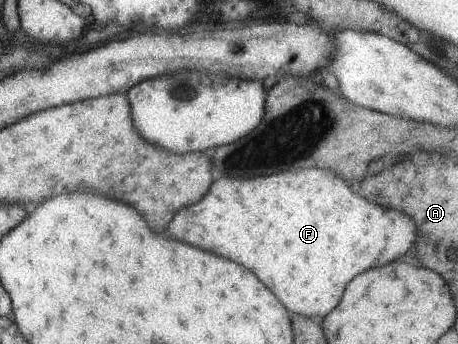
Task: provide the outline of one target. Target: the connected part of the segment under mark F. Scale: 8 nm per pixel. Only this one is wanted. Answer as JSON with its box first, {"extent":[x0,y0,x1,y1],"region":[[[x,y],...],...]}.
{"extent":[168,168,414,317],"region":[[[302,168],[298,171],[286,171],[286,173],[276,173],[276,175],[266,175],[266,177],[229,178],[222,177],[212,182],[207,192],[203,194],[202,199],[194,202],[182,209],[172,217],[170,225],[168,225],[170,237],[194,245],[198,249],[204,249],[208,253],[214,253],[218,257],[230,259],[234,263],[246,265],[246,269],[250,269],[276,297],[278,301],[290,312],[290,314],[298,314],[306,317],[324,317],[327,313],[334,309],[334,306],[340,301],[345,285],[358,273],[370,269],[370,267],[378,267],[394,260],[401,260],[400,255],[404,255],[410,245],[414,243],[414,223],[410,221],[410,217],[406,217],[404,213],[398,213],[388,208],[376,205],[363,197],[360,197],[355,187],[346,185],[345,181],[331,171],[322,168]]]}

